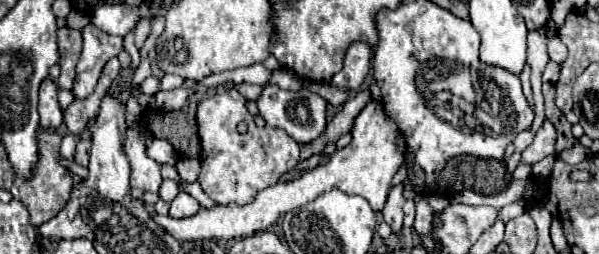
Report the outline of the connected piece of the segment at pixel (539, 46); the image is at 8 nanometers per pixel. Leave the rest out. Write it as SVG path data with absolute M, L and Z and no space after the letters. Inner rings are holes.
M543 27L539 31L529 33L527 39L527 63L531 67L531 85L533 85L533 97L535 97L535 111L537 117L531 125L531 129L537 133L537 129L541 127L545 113L543 113L543 93L541 93L541 73L549 61L547 55L547 41L553 35L553 31L549 27Z

